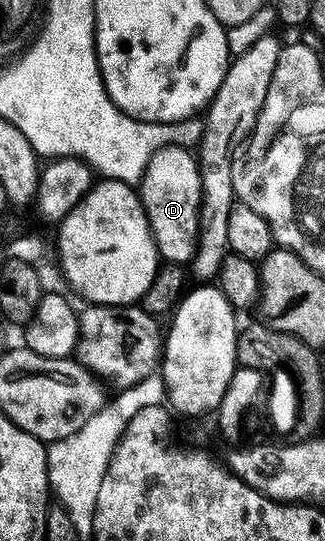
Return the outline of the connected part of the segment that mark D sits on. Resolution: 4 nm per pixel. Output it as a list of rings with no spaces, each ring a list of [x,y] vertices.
[[[182,146],[156,150],[154,156],[150,156],[150,164],[146,164],[138,193],[156,242],[157,255],[164,262],[191,263],[200,236],[202,184],[197,155]]]

